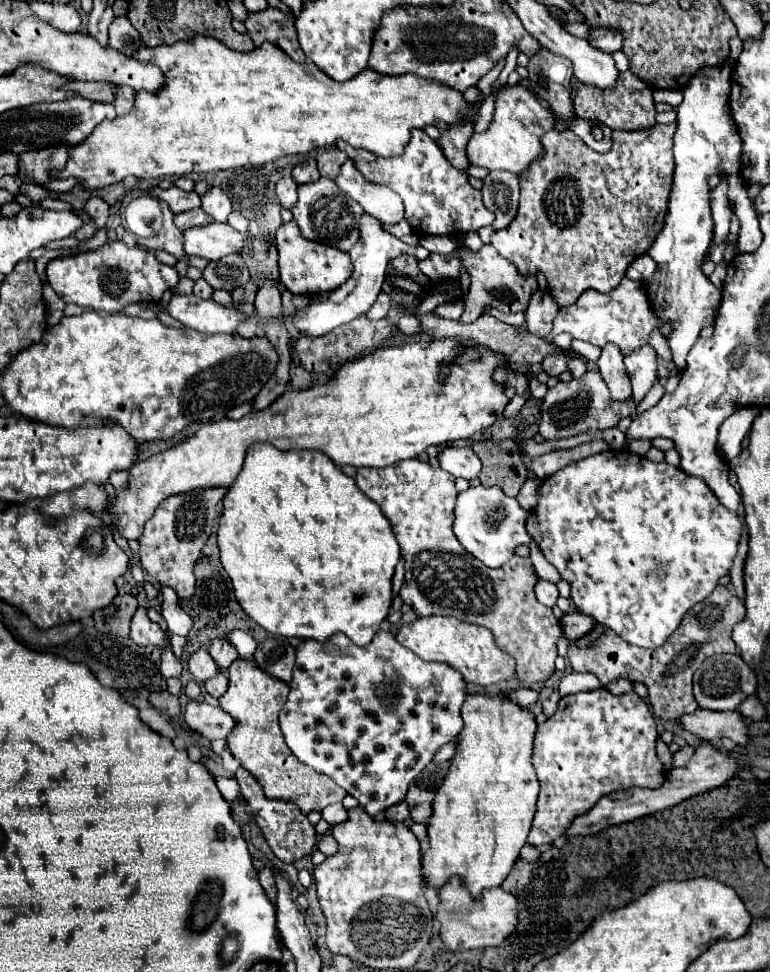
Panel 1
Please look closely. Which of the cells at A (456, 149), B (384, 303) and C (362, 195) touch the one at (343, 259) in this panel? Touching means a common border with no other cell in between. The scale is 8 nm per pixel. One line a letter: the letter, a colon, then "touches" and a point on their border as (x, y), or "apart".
A: apart
B: apart
C: apart

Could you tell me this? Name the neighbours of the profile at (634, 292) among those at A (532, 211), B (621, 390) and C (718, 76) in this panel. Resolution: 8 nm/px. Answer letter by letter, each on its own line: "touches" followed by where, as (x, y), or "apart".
A: touches (596, 291)
B: touches (616, 346)
C: touches (649, 304)

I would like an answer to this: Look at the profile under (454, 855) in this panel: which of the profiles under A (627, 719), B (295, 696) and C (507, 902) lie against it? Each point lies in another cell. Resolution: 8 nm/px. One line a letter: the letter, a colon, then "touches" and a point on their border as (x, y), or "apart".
A: touches (538, 784)
B: touches (461, 716)
C: touches (467, 887)

